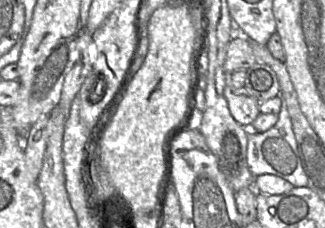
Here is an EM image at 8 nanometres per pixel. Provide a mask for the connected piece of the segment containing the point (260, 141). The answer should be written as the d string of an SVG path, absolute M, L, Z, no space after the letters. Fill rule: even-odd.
M282 99L276 124L265 132L248 131L247 164L254 176L272 174L289 181L294 187L307 186L307 177L298 155L297 142L293 132L286 101Z

